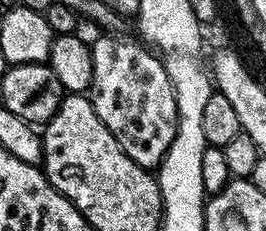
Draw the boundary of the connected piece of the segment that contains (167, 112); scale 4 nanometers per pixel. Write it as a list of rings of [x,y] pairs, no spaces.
[[[101,35],[99,37],[101,38],[95,41],[92,40],[92,43],[90,44],[92,49],[92,85],[89,90],[89,98],[92,101],[92,107],[95,109],[95,113],[98,113],[99,119],[107,125],[112,135],[119,141],[119,145],[123,151],[127,153],[136,164],[148,171],[155,169],[160,166],[167,149],[177,136],[178,103],[175,101],[173,86],[170,84],[168,68],[166,67],[166,64],[142,42],[138,41],[137,43],[131,39],[125,39],[123,38],[123,35]]]

